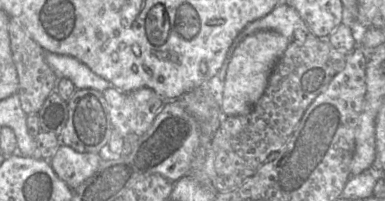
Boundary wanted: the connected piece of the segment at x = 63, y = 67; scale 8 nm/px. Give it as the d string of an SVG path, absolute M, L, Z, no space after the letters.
M45 51L45 60L56 76L71 80L76 89L95 89L103 92L114 87L112 83L95 74L78 59Z

